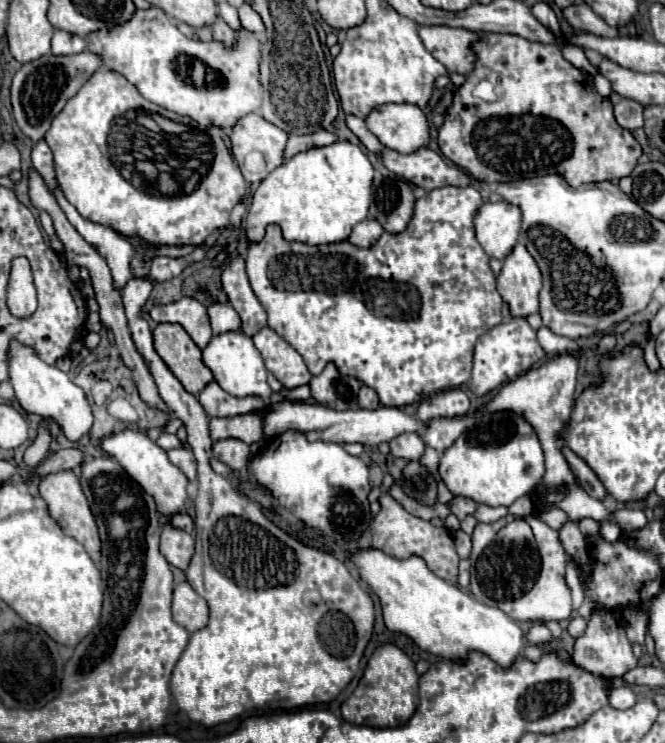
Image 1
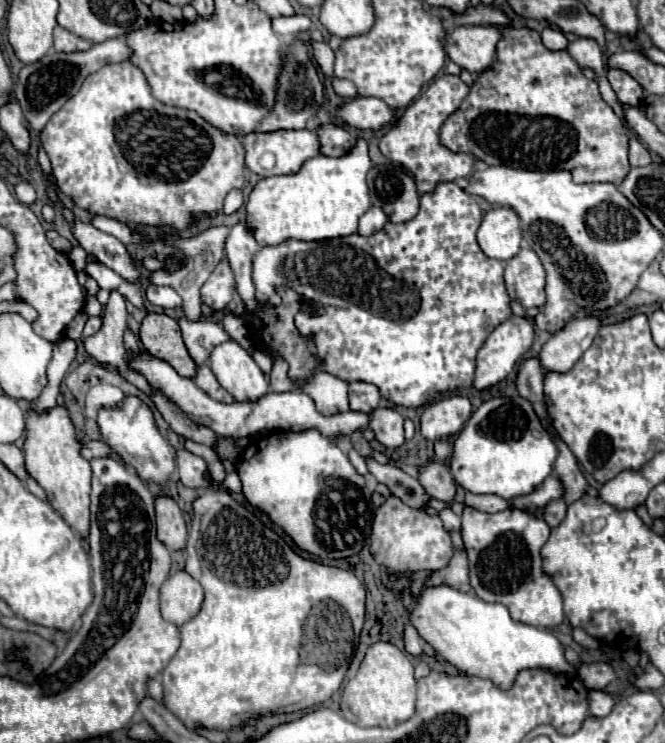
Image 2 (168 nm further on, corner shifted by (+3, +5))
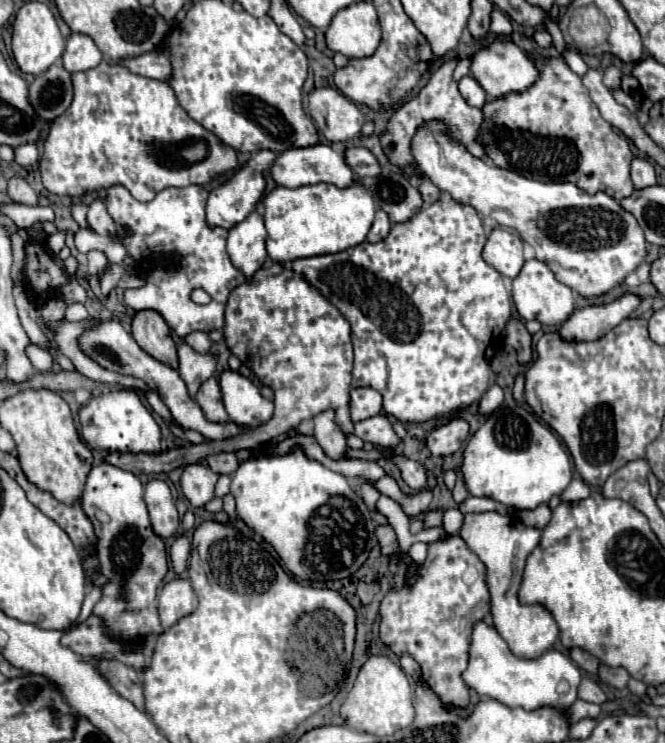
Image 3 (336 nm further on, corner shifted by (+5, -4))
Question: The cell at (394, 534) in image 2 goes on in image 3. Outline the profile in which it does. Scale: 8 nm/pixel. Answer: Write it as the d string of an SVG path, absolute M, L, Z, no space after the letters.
M381 525L381 527L377 527L377 537L379 537L379 543L381 543L381 551L383 551L385 555L399 553L397 537L395 537L395 531L393 531L391 525Z

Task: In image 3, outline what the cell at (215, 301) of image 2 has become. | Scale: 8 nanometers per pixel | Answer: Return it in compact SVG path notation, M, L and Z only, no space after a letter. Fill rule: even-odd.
M123 185L109 187L105 195L105 205L113 221L127 227L127 233L125 237L121 237L121 243L135 259L137 275L145 279L143 287L125 289L125 305L135 311L159 311L170 329L179 337L185 337L193 331L211 333L215 329L223 329L225 301L229 293L241 281L245 281L243 273L237 271L225 251L225 239L229 231L223 227L211 227L205 219L207 197L209 191L201 185L189 185L183 189L163 189L155 195L155 199L147 203L137 201ZM171 251L173 259L169 259L163 267L163 255L169 255ZM192 288L205 289L211 301L207 305L195 304L190 299ZM173 309L187 309L187 312L175 312Z

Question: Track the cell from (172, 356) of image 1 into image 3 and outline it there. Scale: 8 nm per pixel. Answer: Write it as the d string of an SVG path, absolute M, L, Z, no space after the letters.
M137 311L131 323L131 335L151 357L177 369L177 349L171 339L171 329L157 311Z

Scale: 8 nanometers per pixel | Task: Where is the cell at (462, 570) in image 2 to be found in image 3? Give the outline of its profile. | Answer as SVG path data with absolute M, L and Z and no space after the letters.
M447 535L445 539L433 541L427 545L427 559L419 563L407 565L407 579L417 577L413 585L403 585L401 589L391 587L389 593L383 597L379 605L379 637L381 641L397 655L411 655L419 667L421 667L421 681L431 687L433 693L439 695L439 699L455 709L465 709L469 705L469 687L463 681L461 673L467 669L469 661L469 645L471 645L471 633L475 623L483 621L489 611L489 589L487 589L487 573L481 559L467 547L467 543L459 535Z

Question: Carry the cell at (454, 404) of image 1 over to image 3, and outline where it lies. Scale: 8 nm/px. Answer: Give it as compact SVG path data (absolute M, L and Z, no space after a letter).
M453 419L447 425L441 425L429 433L427 447L435 457L445 457L459 451L467 439L469 439L469 423L463 419Z

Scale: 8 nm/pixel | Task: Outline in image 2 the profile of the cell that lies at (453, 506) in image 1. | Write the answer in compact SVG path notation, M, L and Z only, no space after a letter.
M429 462L421 466L419 472L419 482L427 490L429 496L443 500L443 502L453 502L455 500L455 480L449 474L449 468L445 462Z

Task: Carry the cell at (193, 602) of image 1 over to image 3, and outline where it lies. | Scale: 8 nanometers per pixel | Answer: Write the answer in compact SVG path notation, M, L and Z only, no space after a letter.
M177 577L163 585L159 593L159 617L165 629L175 625L181 617L193 613L195 607L197 607L197 597L191 589L189 579Z

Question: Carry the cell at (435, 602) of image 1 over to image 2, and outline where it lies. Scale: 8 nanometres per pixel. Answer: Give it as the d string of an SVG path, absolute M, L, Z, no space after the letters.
M391 572L387 574L387 584L385 584L395 596L401 596L405 590L411 590L411 598L415 602L413 610L409 612L409 620L419 632L419 636L435 648L435 652L445 658L449 664L453 664L457 670L469 676L487 676L489 680L495 680L499 688L511 688L515 676L523 668L543 668L551 672L573 672L573 666L563 658L563 648L559 640L545 630L539 630L535 626L515 622L509 616L509 610L503 604L491 604L485 600L479 600L471 592L459 592L451 586L425 586L423 590L413 590L413 578L411 574L397 574Z

